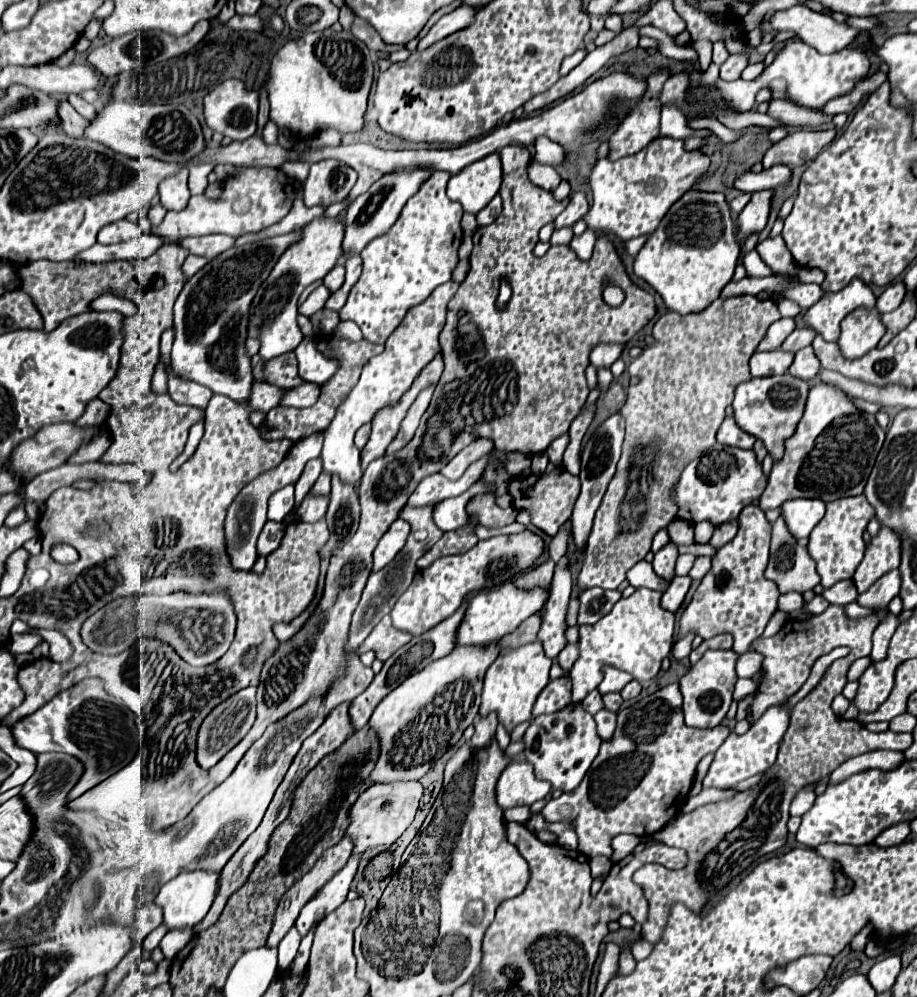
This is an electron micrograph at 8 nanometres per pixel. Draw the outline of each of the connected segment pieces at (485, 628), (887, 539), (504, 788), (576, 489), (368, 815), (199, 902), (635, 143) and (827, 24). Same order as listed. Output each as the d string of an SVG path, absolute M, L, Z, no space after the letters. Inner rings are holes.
M512 581L502 583L494 589L482 589L472 595L468 601L468 611L458 627L458 645L488 645L492 641L502 639L506 633L512 633L524 619L544 609L550 597L550 589L534 587L534 589L518 589Z
M880 527L878 535L866 545L864 559L856 569L852 581L858 593L864 593L884 573L900 565L900 535L888 527Z
M512 761L504 773L500 775L496 795L498 805L502 809L510 809L516 805L532 805L538 799L544 799L550 793L548 781L538 781L532 773L530 763Z
M556 467L552 473L542 473L542 475L522 475L518 477L518 489L516 489L516 477L514 481L508 483L508 493L512 497L514 509L524 509L530 513L530 521L534 527L544 531L546 535L554 537L558 529L570 519L574 503L580 493L580 479L570 475L564 467Z
M394 781L394 783L378 783L370 787L366 793L362 793L354 803L354 807L350 809L352 823L346 829L346 835L354 837L354 853L382 845L392 845L414 821L422 791L424 789L418 781Z
M196 869L196 871L182 871L164 887L160 887L154 903L164 909L164 925L168 929L180 929L180 927L194 927L196 923L200 923L206 917L210 905L214 903L214 897L218 893L218 879L220 879L218 871Z
M656 71L654 75L650 75L644 97L632 107L630 115L610 137L608 159L616 161L626 155L634 155L660 135L660 107L662 107L660 93L666 79L668 79L666 71Z
M804 5L774 13L770 19L776 31L794 31L802 43L814 47L818 53L836 53L850 47L862 33L848 23L836 23L828 15L814 13Z

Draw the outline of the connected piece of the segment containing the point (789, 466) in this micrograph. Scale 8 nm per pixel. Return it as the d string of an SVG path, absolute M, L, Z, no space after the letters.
M818 383L810 389L806 411L802 421L798 423L798 429L790 441L786 441L786 453L784 459L774 463L768 485L760 497L760 507L764 511L768 509L778 509L784 501L788 499L798 499L798 497L808 497L808 499L822 499L824 503L836 501L842 497L852 497L860 495L864 491L864 485L868 481L868 475L874 467L876 455L882 449L884 443L884 429L876 423L872 413L860 411L852 399L838 389L832 383Z

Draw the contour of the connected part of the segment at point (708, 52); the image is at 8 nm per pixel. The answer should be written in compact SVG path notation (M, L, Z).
M702 39L702 41L692 41L692 47L694 47L694 51L700 57L700 67L708 69L710 59L712 59L712 43L706 41L706 39Z

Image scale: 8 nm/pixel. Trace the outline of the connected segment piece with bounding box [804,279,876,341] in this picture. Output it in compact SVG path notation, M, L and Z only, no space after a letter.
M852 279L838 293L824 293L824 299L818 305L812 305L804 321L812 329L816 329L826 341L838 341L840 337L840 321L858 307L874 307L876 297L864 281Z

